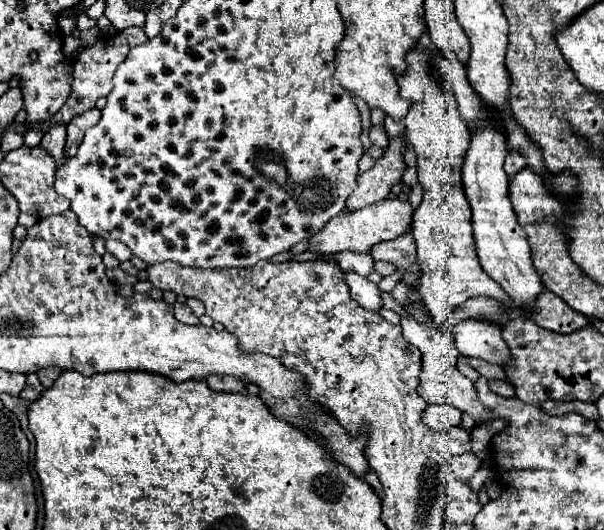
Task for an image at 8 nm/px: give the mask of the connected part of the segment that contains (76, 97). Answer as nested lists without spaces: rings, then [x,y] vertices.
[[[132,26],[132,28],[126,28],[126,30],[120,30],[120,32],[112,34],[112,36],[108,36],[108,38],[102,38],[100,42],[96,42],[96,44],[90,46],[90,48],[84,48],[84,50],[78,54],[78,58],[74,60],[74,64],[72,64],[72,92],[70,92],[68,100],[64,102],[64,106],[62,106],[54,116],[50,116],[46,122],[30,124],[26,130],[36,130],[36,132],[42,132],[42,134],[44,134],[50,126],[56,126],[56,124],[66,126],[76,114],[82,114],[82,112],[94,108],[94,106],[96,106],[96,100],[102,98],[102,96],[106,96],[106,94],[112,90],[114,72],[116,72],[118,64],[126,60],[130,48],[134,48],[134,46],[146,42],[146,40],[148,40],[148,38],[146,38],[144,30]]]

